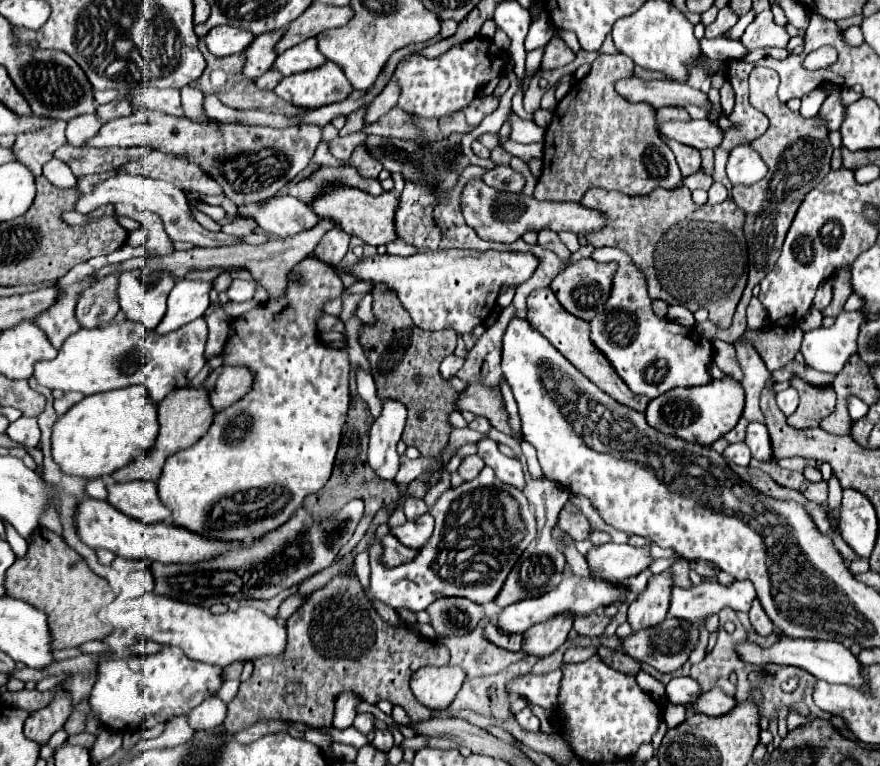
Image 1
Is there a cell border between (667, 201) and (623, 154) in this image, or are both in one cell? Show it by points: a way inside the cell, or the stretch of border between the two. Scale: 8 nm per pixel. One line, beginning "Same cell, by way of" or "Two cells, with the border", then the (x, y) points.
Two cells, with the border (581, 202), (584, 194), (592, 188), (623, 192), (630, 196), (649, 195), (657, 187), (665, 188), (667, 191), (675, 189)

